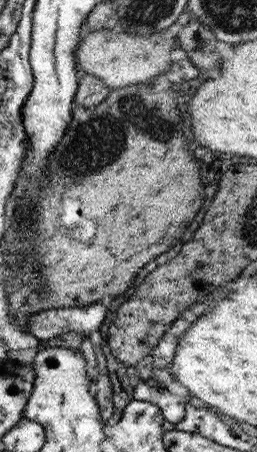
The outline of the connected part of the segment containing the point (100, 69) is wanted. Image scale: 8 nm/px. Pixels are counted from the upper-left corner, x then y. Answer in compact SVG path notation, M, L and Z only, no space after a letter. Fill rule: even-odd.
M120 28L86 31L78 45L78 73L98 77L108 88L124 88L147 83L155 75L164 74L173 63L176 37L167 37L168 29L141 35Z

